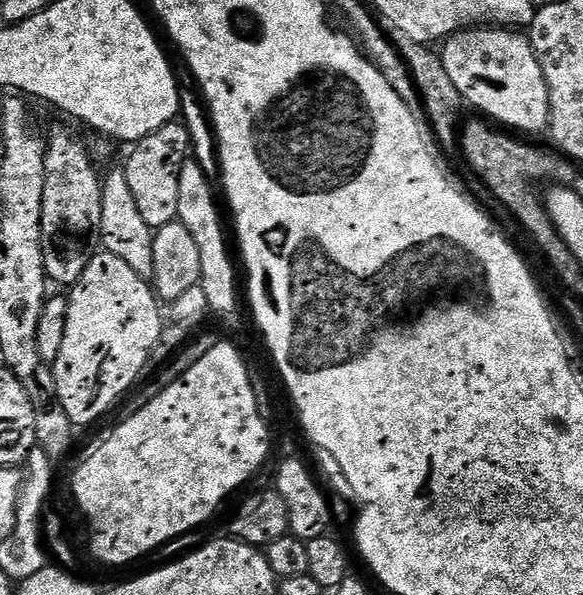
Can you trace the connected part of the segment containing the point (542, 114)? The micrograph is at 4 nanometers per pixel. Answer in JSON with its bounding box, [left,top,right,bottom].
[439,28,550,134]

